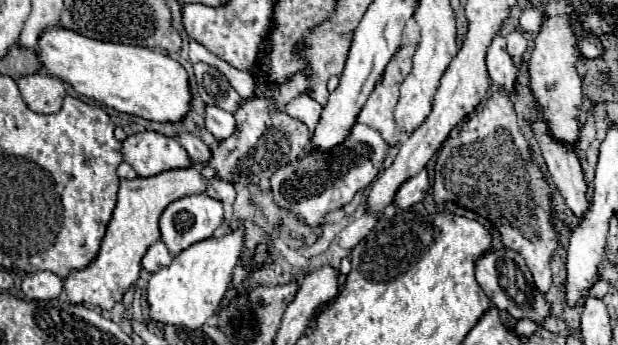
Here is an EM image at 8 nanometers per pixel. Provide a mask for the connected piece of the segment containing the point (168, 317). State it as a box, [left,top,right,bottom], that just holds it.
[146,229,244,329]

